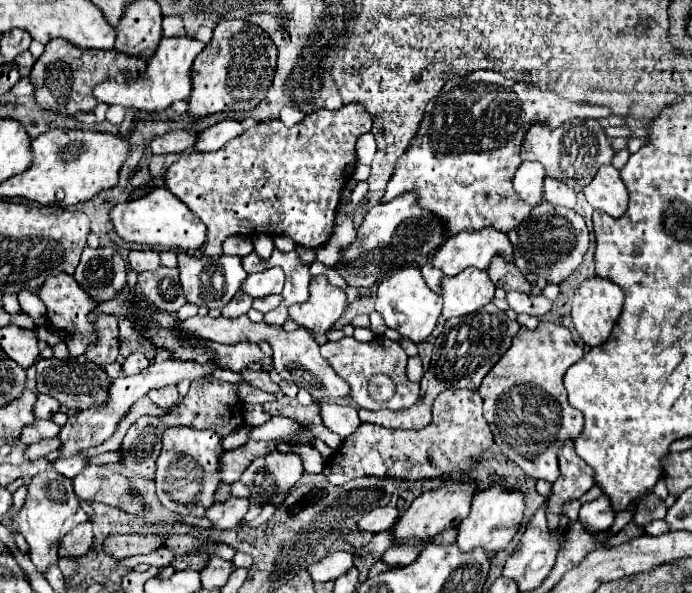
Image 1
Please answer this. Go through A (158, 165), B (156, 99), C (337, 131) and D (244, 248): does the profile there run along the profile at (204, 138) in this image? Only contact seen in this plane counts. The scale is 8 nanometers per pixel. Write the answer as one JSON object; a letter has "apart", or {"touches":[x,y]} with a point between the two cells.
{"A":"apart","B":"apart","C":{"touches":[218,148]},"D":"apart"}

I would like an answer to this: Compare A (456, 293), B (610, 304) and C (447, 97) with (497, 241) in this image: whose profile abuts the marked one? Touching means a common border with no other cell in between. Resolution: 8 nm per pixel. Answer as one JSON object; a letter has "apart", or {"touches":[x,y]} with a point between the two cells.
{"A":{"touches":[466,268]},"B":"apart","C":{"touches":[478,230]}}

